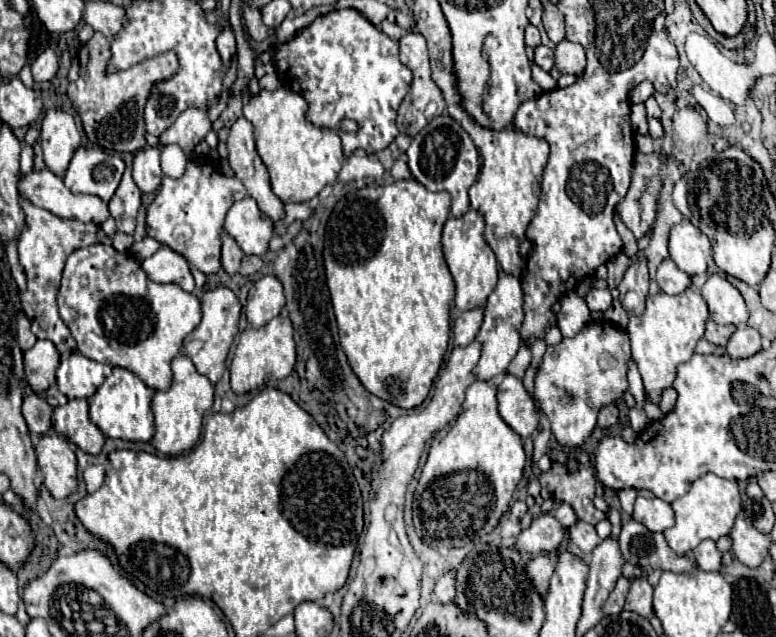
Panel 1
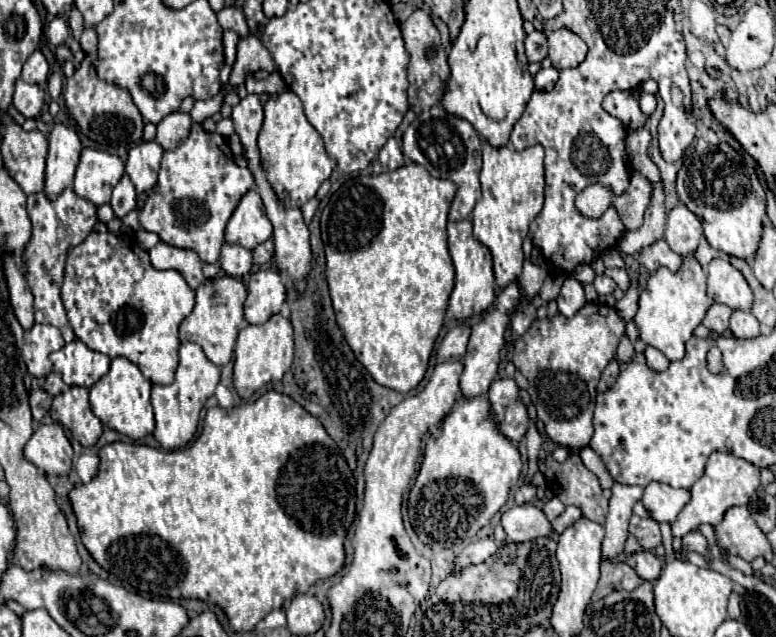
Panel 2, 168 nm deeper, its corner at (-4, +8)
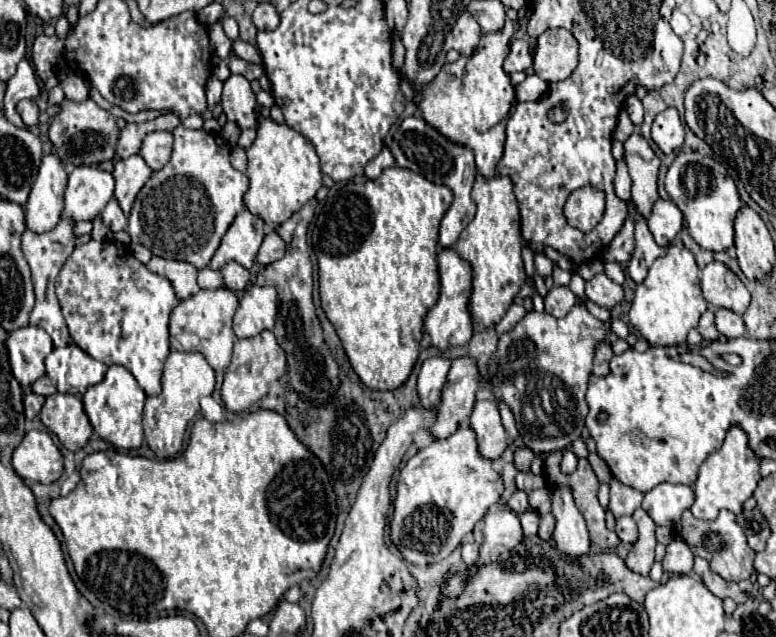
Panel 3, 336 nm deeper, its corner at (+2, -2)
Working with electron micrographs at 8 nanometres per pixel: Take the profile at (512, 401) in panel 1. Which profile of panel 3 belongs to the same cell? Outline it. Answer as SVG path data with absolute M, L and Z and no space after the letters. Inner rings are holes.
M477 401L469 417L469 427L477 435L477 451L481 457L499 459L507 449L505 429L495 401Z

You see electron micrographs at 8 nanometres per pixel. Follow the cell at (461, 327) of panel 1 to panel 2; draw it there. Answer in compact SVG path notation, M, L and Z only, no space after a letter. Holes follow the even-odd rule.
M461 323L461 325L453 327L445 335L445 339L441 341L441 347L437 351L437 361L445 361L445 359L451 359L451 357L459 359L461 355L465 355L469 335L471 335L471 327L467 323Z

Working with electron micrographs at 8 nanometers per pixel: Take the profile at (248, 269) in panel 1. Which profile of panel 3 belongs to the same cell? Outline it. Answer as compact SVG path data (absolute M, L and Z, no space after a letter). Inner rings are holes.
M269 231L263 239L263 245L261 245L259 253L257 253L257 261L261 265L269 265L269 263L281 259L285 255L285 249L287 249L285 241L275 231Z

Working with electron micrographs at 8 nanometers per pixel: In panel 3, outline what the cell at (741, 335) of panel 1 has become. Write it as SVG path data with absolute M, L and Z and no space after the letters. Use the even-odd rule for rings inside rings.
M717 307L715 309L715 325L717 325L719 333L723 333L727 339L735 339L735 337L745 335L743 319L737 313L733 313L731 309Z

